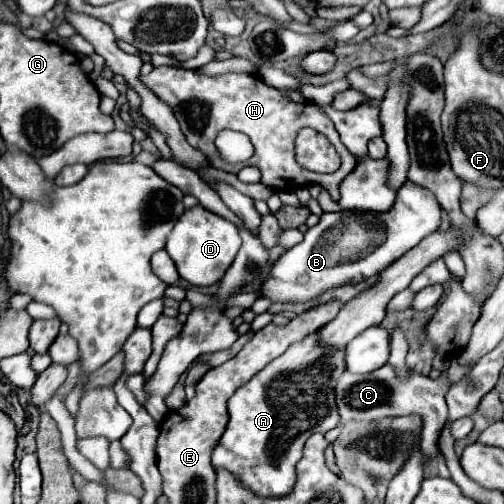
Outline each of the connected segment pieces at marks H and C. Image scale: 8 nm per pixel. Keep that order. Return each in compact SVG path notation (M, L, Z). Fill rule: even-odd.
M161 66L161 68L153 68L153 72L147 74L147 76L141 76L141 80L163 102L167 102L173 108L187 142L193 148L201 150L209 158L209 162L219 170L237 174L243 166L257 166L261 170L261 182L271 186L277 192L297 190L297 188L309 186L309 184L321 184L323 188L327 188L331 192L333 198L339 198L339 184L353 170L353 166L357 162L349 154L349 150L345 150L333 122L329 122L329 116L323 114L317 104L311 104L311 102L295 104L285 96L285 92L265 84L255 74L227 72L227 74L211 76L211 74L199 72L199 70L183 70L183 68ZM301 124L311 126L319 132L325 132L325 136L331 140L331 144L337 148L337 152L341 156L341 166L339 166L337 172L315 174L311 170L303 170L295 162L293 140L295 140ZM225 128L243 132L251 138L253 148L255 148L253 158L249 158L247 162L241 162L241 164L229 164L227 160L221 160L221 154L215 146L215 138Z
M385 364L369 374L349 374L345 372L337 382L337 406L341 414L341 422L347 422L349 418L355 420L379 420L385 416L401 416L401 414L417 414L423 420L423 432L421 432L421 450L429 456L437 454L437 438L441 428L447 422L447 404L445 394L449 390L449 378L447 370L441 372L439 378L429 378L423 374L413 372L407 368L407 374L401 378L397 376L397 370L391 364Z

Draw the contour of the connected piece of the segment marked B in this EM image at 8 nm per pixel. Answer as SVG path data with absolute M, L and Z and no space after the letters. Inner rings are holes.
M407 180L397 190L397 200L387 212L349 210L323 214L319 224L305 232L303 242L285 250L277 258L277 262L271 266L269 278L261 282L257 292L273 302L301 304L321 296L323 292L349 284L361 284L393 264L407 250L415 248L425 236L433 234L439 224L441 208L437 198L429 190Z

